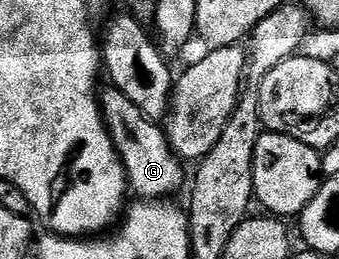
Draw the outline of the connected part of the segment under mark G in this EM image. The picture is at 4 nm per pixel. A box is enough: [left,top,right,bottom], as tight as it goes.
[99,87,187,199]

